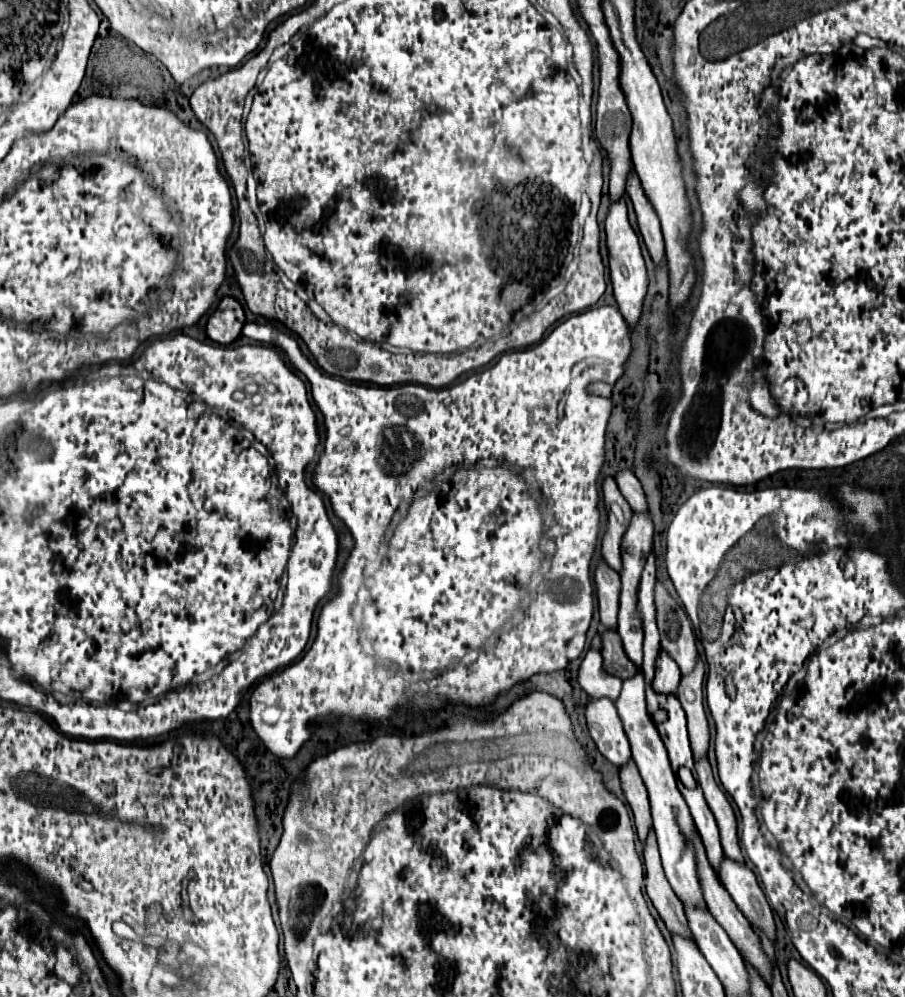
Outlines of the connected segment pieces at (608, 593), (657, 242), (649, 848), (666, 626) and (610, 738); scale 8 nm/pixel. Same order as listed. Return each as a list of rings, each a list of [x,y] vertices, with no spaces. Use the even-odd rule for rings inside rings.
[[[600,559],[594,569],[594,585],[596,585],[596,597],[598,597],[598,609],[600,609],[600,621],[604,627],[616,627],[616,615],[618,615],[618,595],[620,595],[620,579],[618,573]]]
[[[634,169],[630,171],[628,181],[626,181],[626,193],[630,195],[630,199],[634,203],[638,227],[640,227],[640,233],[648,247],[648,253],[652,255],[652,261],[656,265],[660,265],[664,259],[664,239],[662,239],[662,231],[660,231],[660,219],[658,219],[652,203],[648,201]]]
[[[650,827],[648,837],[644,841],[642,857],[644,857],[644,867],[646,867],[646,877],[644,877],[644,881],[646,881],[646,893],[648,893],[650,901],[652,901],[652,905],[656,907],[658,915],[666,923],[668,931],[674,931],[674,933],[690,937],[688,923],[686,923],[686,917],[684,917],[684,905],[674,895],[670,883],[666,883],[652,827]]]
[[[656,581],[654,603],[656,603],[656,623],[660,631],[662,649],[678,663],[682,675],[686,675],[692,671],[694,661],[698,657],[692,623],[686,611],[678,605],[678,601],[670,597],[662,581]]]
[[[590,699],[586,705],[586,723],[598,751],[610,763],[620,767],[630,761],[630,745],[610,699]]]

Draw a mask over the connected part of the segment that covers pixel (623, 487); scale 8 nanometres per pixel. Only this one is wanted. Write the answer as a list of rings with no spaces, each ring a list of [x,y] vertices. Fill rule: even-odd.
[[[620,469],[620,471],[614,475],[614,479],[616,479],[616,483],[618,483],[620,493],[624,495],[624,499],[628,501],[628,505],[630,505],[634,511],[648,511],[642,485],[640,485],[638,477],[636,477],[630,469]]]

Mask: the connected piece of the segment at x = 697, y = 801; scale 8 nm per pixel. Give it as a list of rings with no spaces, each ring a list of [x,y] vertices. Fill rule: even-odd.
[[[678,783],[678,787],[680,787],[680,793],[684,795],[684,799],[686,799],[688,807],[690,807],[694,825],[696,825],[700,837],[702,837],[704,847],[706,847],[706,855],[708,855],[712,867],[716,867],[716,871],[718,871],[718,863],[724,857],[722,855],[724,851],[722,851],[722,845],[720,845],[720,835],[718,835],[718,827],[716,827],[714,815],[712,815],[712,811],[706,805],[702,789],[698,785],[694,789],[686,789],[682,783]]]

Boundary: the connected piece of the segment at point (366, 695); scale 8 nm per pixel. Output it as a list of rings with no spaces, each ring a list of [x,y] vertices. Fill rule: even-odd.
[[[604,305],[604,307],[592,307],[592,309],[588,309],[588,311],[584,311],[584,313],[578,313],[578,315],[572,315],[572,317],[568,317],[568,319],[566,319],[566,321],[562,321],[562,323],[560,323],[560,325],[556,325],[556,327],[554,327],[554,329],[552,329],[552,333],[550,333],[550,335],[548,335],[548,337],[544,337],[544,339],[542,339],[542,341],[540,341],[540,343],[536,343],[536,345],[534,345],[534,347],[528,347],[528,349],[522,349],[522,351],[512,351],[512,353],[504,353],[504,355],[502,355],[502,357],[500,357],[500,359],[498,359],[498,363],[496,363],[496,365],[492,365],[492,367],[488,367],[488,369],[484,369],[484,371],[478,371],[478,373],[474,373],[474,375],[470,375],[470,377],[468,377],[468,379],[464,379],[464,381],[460,381],[460,383],[458,383],[458,385],[450,385],[450,387],[444,387],[444,389],[428,389],[428,387],[422,387],[422,385],[412,385],[412,383],[410,383],[410,385],[398,385],[398,387],[378,387],[378,385],[360,385],[360,383],[350,383],[350,381],[346,381],[346,379],[338,379],[338,377],[332,377],[332,375],[328,375],[328,373],[324,373],[324,371],[320,371],[320,369],[318,369],[318,367],[316,367],[316,365],[314,365],[314,363],[312,363],[312,361],[310,361],[310,359],[308,359],[308,357],[306,357],[306,355],[304,355],[304,353],[302,353],[302,349],[300,349],[300,345],[298,345],[298,341],[296,341],[296,337],[294,337],[294,335],[292,335],[292,333],[288,333],[288,331],[286,331],[286,329],[282,329],[282,327],[280,327],[280,325],[276,325],[276,323],[274,323],[274,321],[266,321],[266,323],[260,323],[260,321],[250,321],[250,323],[246,323],[246,325],[244,325],[244,329],[242,329],[242,335],[246,335],[246,337],[248,337],[248,339],[254,339],[254,341],[260,341],[260,343],[266,343],[266,345],[272,345],[272,347],[282,347],[282,349],[284,349],[284,351],[286,351],[286,353],[288,353],[288,357],[290,357],[290,361],[292,361],[292,363],[294,363],[294,367],[296,367],[296,369],[300,369],[300,371],[302,371],[302,373],[304,373],[304,375],[306,375],[306,379],[308,379],[308,381],[310,381],[310,391],[312,391],[312,397],[314,397],[314,401],[316,401],[316,405],[318,405],[318,407],[320,407],[320,411],[322,411],[322,415],[324,415],[324,425],[326,425],[326,449],[324,449],[324,455],[320,455],[320,459],[318,459],[318,465],[316,465],[316,471],[314,471],[314,477],[312,477],[312,481],[314,481],[314,485],[316,485],[316,487],[318,487],[318,489],[320,489],[320,491],[324,491],[324,493],[326,493],[326,495],[328,495],[328,497],[330,497],[330,501],[332,501],[332,509],[334,509],[334,513],[336,513],[336,515],[338,515],[338,517],[340,517],[340,519],[342,519],[342,521],[344,521],[344,523],[346,523],[346,527],[348,527],[348,529],[350,529],[350,531],[352,531],[352,537],[354,537],[354,543],[356,543],[356,545],[354,545],[354,549],[352,549],[352,553],[350,553],[350,559],[348,559],[348,561],[346,561],[346,567],[344,567],[344,573],[342,573],[342,575],[340,575],[340,591],[338,591],[338,595],[334,595],[334,597],[332,597],[332,599],[330,599],[330,601],[328,601],[328,603],[326,603],[326,605],[324,605],[324,607],[322,607],[322,611],[320,611],[320,617],[318,617],[318,635],[316,635],[316,641],[314,641],[314,645],[312,645],[312,647],[310,647],[310,651],[308,651],[308,653],[306,653],[306,655],[304,655],[304,657],[302,657],[302,659],[300,659],[300,661],[296,661],[296,663],[292,663],[292,665],[290,665],[290,667],[288,667],[288,669],[282,669],[282,671],[278,671],[278,673],[274,673],[274,675],[270,675],[270,677],[266,677],[266,679],[264,679],[264,681],[262,681],[262,683],[260,683],[260,685],[258,685],[258,687],[256,687],[256,689],[254,689],[254,693],[252,693],[252,699],[250,699],[250,719],[252,719],[252,727],[254,727],[254,731],[256,731],[256,733],[258,733],[258,737],[260,737],[260,739],[262,739],[262,741],[264,741],[264,745],[266,745],[266,747],[268,747],[268,749],[270,749],[270,751],[272,751],[272,753],[274,753],[274,755],[278,755],[278,757],[294,757],[294,755],[296,755],[296,753],[298,753],[298,749],[300,749],[300,747],[302,747],[302,743],[304,743],[304,741],[308,741],[308,737],[310,737],[310,731],[308,731],[308,725],[310,725],[310,719],[316,719],[316,717],[318,717],[318,715],[330,715],[330,713],[334,713],[334,715],[350,715],[350,717],[356,717],[356,719],[370,719],[370,721],[380,721],[380,719],[386,719],[386,717],[392,717],[392,715],[394,715],[394,711],[396,711],[396,709],[398,709],[398,707],[400,707],[400,705],[404,705],[404,703],[412,703],[412,705],[414,705],[414,707],[412,707],[412,711],[422,711],[422,713],[428,713],[428,711],[434,711],[434,709],[440,709],[440,707],[442,707],[442,705],[444,705],[444,701],[446,701],[446,699],[450,699],[450,701],[452,701],[452,703],[464,703],[464,705],[470,705],[470,707],[476,707],[476,705],[482,705],[482,703],[492,703],[492,701],[494,701],[494,699],[496,699],[496,695],[498,695],[498,693],[504,693],[504,691],[508,691],[508,689],[510,689],[510,687],[512,687],[512,685],[516,685],[516,683],[518,683],[518,681],[524,681],[524,679],[528,679],[528,677],[532,677],[532,675],[536,675],[536,673],[552,673],[552,671],[558,671],[558,669],[564,669],[564,667],[566,667],[566,665],[568,665],[568,663],[570,663],[570,661],[572,661],[572,659],[576,659],[576,657],[580,657],[580,653],[582,653],[582,651],[584,651],[584,643],[586,643],[586,631],[588,631],[588,627],[590,627],[590,621],[592,621],[592,607],[594,607],[594,605],[592,605],[592,593],[594,593],[594,587],[592,587],[592,577],[590,577],[590,559],[592,559],[592,553],[594,553],[594,547],[596,547],[596,537],[598,537],[598,523],[600,523],[600,513],[598,513],[598,487],[596,487],[596,481],[598,481],[598,473],[600,473],[600,467],[602,467],[602,463],[604,463],[604,433],[606,433],[606,423],[608,423],[608,417],[610,417],[610,411],[612,411],[612,405],[610,405],[610,399],[604,399],[604,397],[598,397],[598,395],[592,395],[592,393],[590,393],[590,391],[588,391],[588,387],[590,387],[590,385],[592,385],[592,383],[596,383],[596,381],[602,381],[602,383],[614,383],[614,381],[616,381],[616,379],[618,379],[618,377],[620,377],[620,375],[622,375],[622,371],[624,371],[624,369],[622,369],[622,367],[624,367],[624,361],[626,361],[626,359],[628,359],[628,355],[630,355],[630,335],[628,335],[628,325],[626,325],[626,321],[624,321],[624,317],[622,317],[622,315],[620,315],[620,311],[618,311],[618,309],[616,309],[616,307],[610,307],[610,305]],[[480,459],[496,459],[496,461],[500,461],[500,463],[506,463],[506,465],[512,465],[512,467],[518,467],[518,469],[530,469],[530,471],[532,471],[532,473],[534,473],[534,479],[536,479],[536,481],[538,481],[538,483],[540,483],[540,491],[542,491],[542,503],[540,503],[540,507],[542,507],[542,509],[546,509],[546,507],[548,507],[548,511],[544,511],[544,513],[548,513],[548,517],[552,517],[552,521],[554,521],[554,527],[552,527],[552,529],[550,529],[550,531],[548,531],[548,537],[550,537],[550,539],[554,539],[554,543],[556,543],[556,551],[554,551],[554,557],[552,557],[552,565],[550,565],[550,571],[548,571],[548,573],[546,573],[546,575],[544,575],[544,576],[542,576],[542,589],[536,589],[536,590],[535,590],[535,591],[534,591],[534,593],[532,593],[532,594],[531,594],[531,595],[530,595],[530,597],[528,597],[528,598],[527,598],[527,600],[526,600],[526,599],[525,599],[525,600],[521,600],[521,602],[520,602],[520,599],[522,599],[522,595],[524,595],[524,591],[526,591],[526,589],[528,589],[528,590],[529,590],[529,588],[528,588],[528,587],[529,587],[529,586],[530,586],[530,583],[531,583],[531,579],[532,579],[532,571],[534,571],[534,569],[536,569],[536,567],[538,567],[538,561],[540,561],[540,559],[542,559],[542,546],[541,546],[541,545],[542,545],[542,512],[541,512],[541,510],[540,510],[540,507],[539,507],[539,499],[533,499],[533,497],[532,497],[532,494],[531,494],[531,492],[530,492],[530,491],[529,491],[529,490],[528,490],[528,489],[529,489],[529,487],[528,487],[528,483],[527,483],[527,481],[526,481],[526,479],[525,479],[525,477],[524,477],[524,476],[523,476],[523,475],[519,475],[519,474],[516,474],[516,473],[512,473],[512,471],[508,471],[508,469],[506,469],[506,467],[502,467],[502,465],[498,465],[498,467],[494,467],[494,469],[484,469],[484,467],[482,467],[482,469],[476,469],[476,467],[474,467],[474,465],[476,465],[476,463],[478,463],[478,461],[480,461]],[[462,463],[466,463],[466,465],[468,465],[468,467],[470,467],[470,469],[458,469],[458,471],[456,471],[456,473],[454,473],[454,477],[452,477],[452,481],[450,481],[450,483],[444,483],[444,485],[436,485],[436,489],[434,489],[434,491],[432,491],[432,493],[430,493],[430,495],[428,495],[428,497],[426,497],[426,499],[414,499],[414,495],[416,495],[416,491],[418,491],[418,489],[422,489],[422,487],[424,487],[424,483],[432,483],[432,481],[434,481],[434,479],[436,479],[436,477],[438,477],[438,475],[440,475],[440,473],[444,473],[444,471],[446,471],[446,469],[448,469],[448,467],[460,467],[460,465],[462,465]],[[407,511],[408,511],[408,517],[406,517],[406,519],[404,519],[404,523],[402,523],[402,525],[400,525],[400,523],[401,523],[401,521],[402,521],[402,515],[403,515],[403,514],[406,514],[406,512],[407,512]],[[562,527],[564,527],[564,529],[566,529],[566,533],[562,533],[562,531],[560,531],[560,529],[562,529]],[[368,605],[370,605],[370,607],[374,607],[374,621],[372,621],[372,625],[370,625],[370,631],[368,631],[368,635],[366,635],[366,631],[364,631],[364,609],[368,609]],[[500,627],[512,627],[512,629],[508,629],[508,631],[500,631],[500,637],[498,637],[498,641],[496,641],[496,643],[494,643],[494,645],[492,645],[492,647],[490,647],[490,651],[492,651],[492,653],[494,653],[494,649],[504,649],[504,659],[476,659],[476,661],[474,661],[474,663],[472,663],[472,665],[464,665],[464,663],[460,663],[460,661],[462,661],[462,657],[464,657],[464,655],[466,655],[466,653],[468,653],[468,651],[472,651],[472,649],[480,649],[480,647],[482,647],[482,645],[484,645],[484,641],[486,641],[486,639],[488,639],[488,637],[490,637],[490,635],[492,635],[492,633],[494,633],[494,631],[498,631],[498,629],[500,629]],[[423,671],[425,671],[425,672],[436,672],[436,673],[437,673],[437,674],[436,674],[436,676],[435,676],[435,677],[434,677],[434,679],[432,679],[432,681],[430,681],[430,680],[429,680],[429,681],[428,681],[428,680],[424,680],[424,679],[423,679],[423,678],[421,678],[421,677],[420,677],[420,672],[423,672]]]

